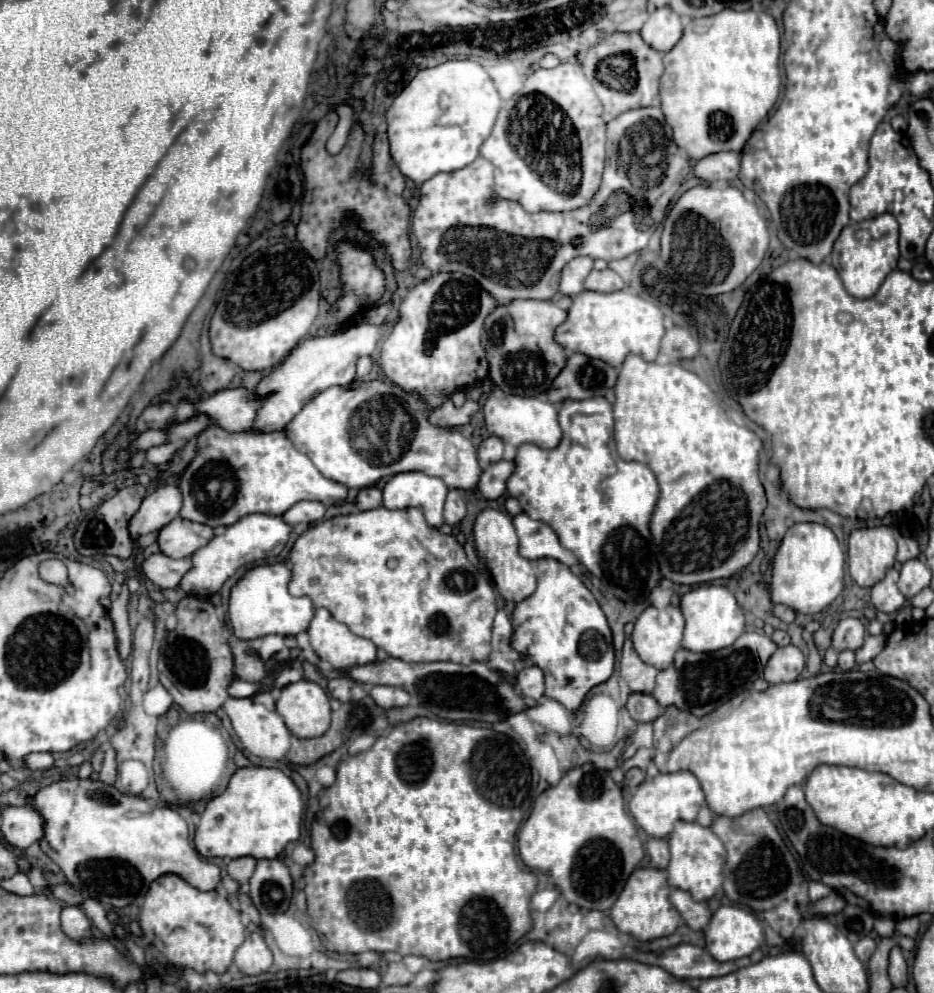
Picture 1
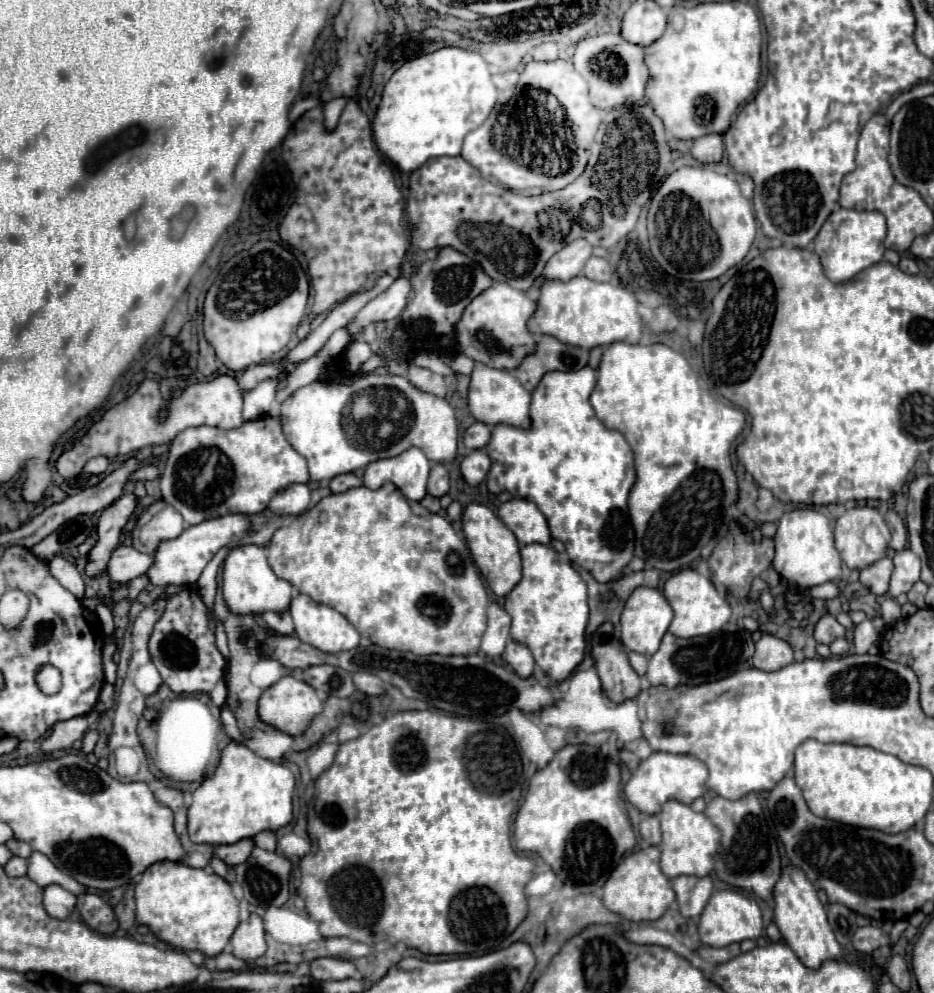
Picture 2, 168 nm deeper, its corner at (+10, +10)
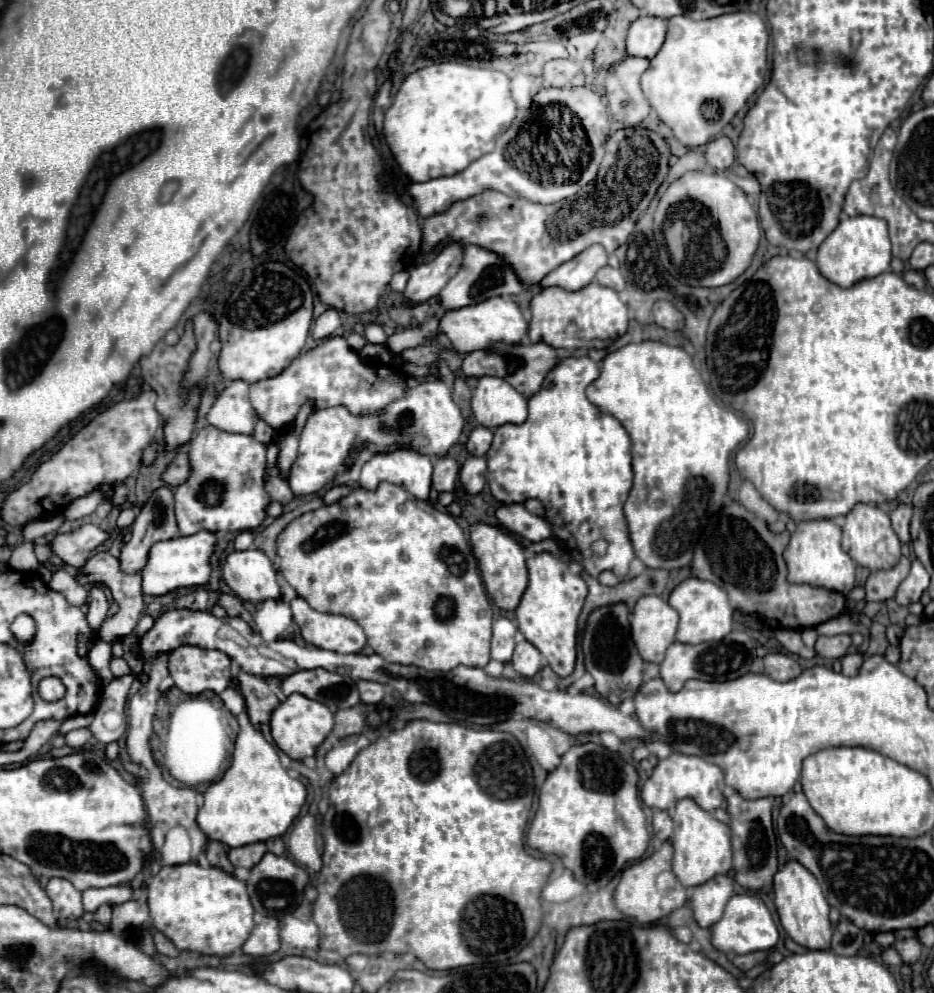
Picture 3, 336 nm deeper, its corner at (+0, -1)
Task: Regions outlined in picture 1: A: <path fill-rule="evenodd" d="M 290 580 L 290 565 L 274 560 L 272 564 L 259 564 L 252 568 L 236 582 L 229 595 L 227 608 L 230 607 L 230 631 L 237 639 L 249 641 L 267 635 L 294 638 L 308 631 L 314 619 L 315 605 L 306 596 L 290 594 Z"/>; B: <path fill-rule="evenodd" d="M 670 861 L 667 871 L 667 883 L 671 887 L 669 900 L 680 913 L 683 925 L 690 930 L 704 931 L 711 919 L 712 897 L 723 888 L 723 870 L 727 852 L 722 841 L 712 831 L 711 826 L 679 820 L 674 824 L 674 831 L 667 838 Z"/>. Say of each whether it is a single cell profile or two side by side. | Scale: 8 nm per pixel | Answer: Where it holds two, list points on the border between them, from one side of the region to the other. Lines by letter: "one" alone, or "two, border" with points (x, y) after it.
A: one
B: two, border (671, 888), (682, 888), (693, 898), (709, 902)

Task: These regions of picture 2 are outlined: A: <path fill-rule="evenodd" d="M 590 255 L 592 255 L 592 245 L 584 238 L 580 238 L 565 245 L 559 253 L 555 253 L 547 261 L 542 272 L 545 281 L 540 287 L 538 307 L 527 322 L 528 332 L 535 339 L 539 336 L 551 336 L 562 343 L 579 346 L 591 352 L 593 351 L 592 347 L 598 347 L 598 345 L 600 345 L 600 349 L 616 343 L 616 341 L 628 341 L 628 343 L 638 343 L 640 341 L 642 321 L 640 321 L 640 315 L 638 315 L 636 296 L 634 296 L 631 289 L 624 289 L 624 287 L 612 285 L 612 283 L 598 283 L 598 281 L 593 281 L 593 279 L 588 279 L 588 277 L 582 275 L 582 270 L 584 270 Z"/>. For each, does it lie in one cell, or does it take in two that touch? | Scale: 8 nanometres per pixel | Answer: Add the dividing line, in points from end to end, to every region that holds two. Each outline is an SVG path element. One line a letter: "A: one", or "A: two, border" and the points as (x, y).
A: two, border (580, 274), (565, 281), (552, 278), (545, 279)

